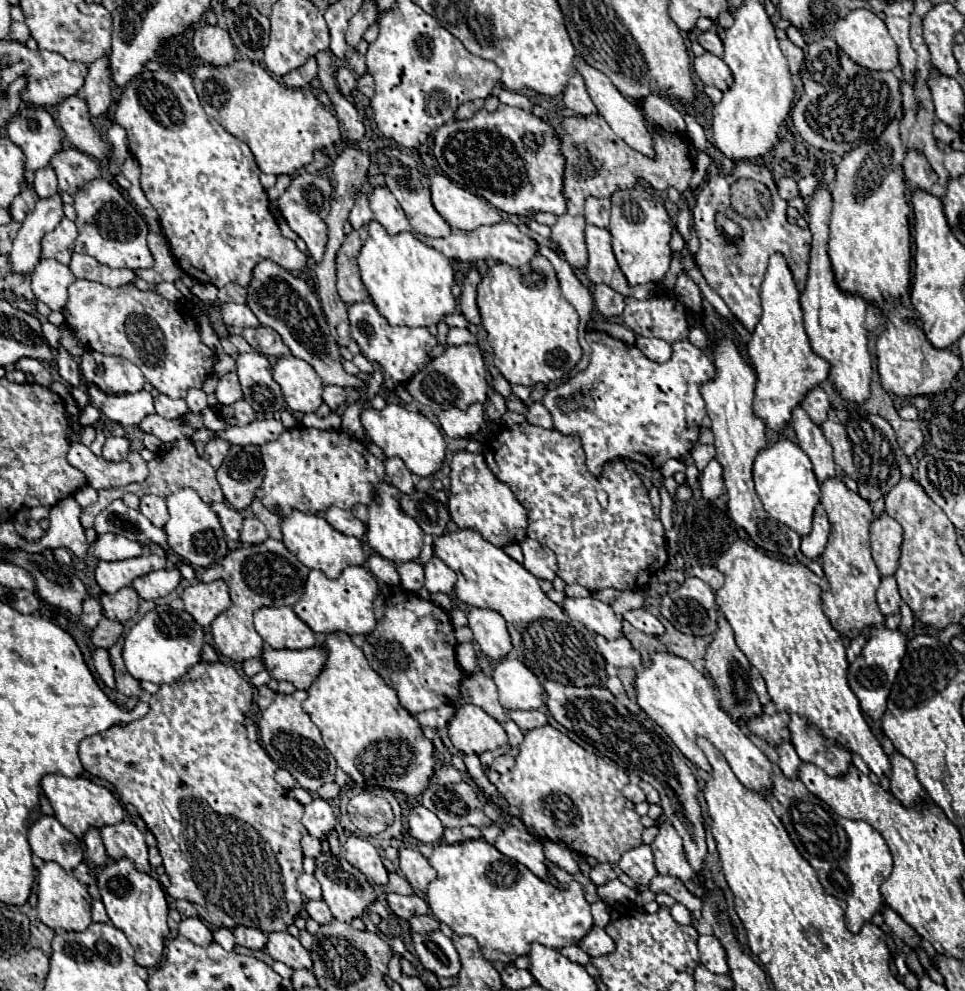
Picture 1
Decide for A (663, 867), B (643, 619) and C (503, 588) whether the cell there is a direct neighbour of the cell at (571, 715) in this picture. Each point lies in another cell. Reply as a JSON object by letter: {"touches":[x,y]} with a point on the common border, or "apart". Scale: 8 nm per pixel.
{"A":{"touches":[682,844]},"B":"apart","C":{"touches":[571,685]}}

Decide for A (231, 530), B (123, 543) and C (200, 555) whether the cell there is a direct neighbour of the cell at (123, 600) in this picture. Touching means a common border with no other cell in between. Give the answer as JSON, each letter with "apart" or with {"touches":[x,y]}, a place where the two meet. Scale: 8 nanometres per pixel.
{"A":"apart","B":"apart","C":"apart"}

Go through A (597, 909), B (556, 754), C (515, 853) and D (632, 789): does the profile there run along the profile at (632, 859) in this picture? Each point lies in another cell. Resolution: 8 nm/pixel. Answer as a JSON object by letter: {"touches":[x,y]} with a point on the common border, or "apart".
{"A":"apart","B":{"touches":[627,851]},"C":"apart","D":"apart"}

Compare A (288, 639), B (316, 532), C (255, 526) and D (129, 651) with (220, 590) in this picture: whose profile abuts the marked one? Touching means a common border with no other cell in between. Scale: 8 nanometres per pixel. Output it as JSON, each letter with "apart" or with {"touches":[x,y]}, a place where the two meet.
{"A":"apart","B":"apart","C":"apart","D":{"touches":[195,619]}}

